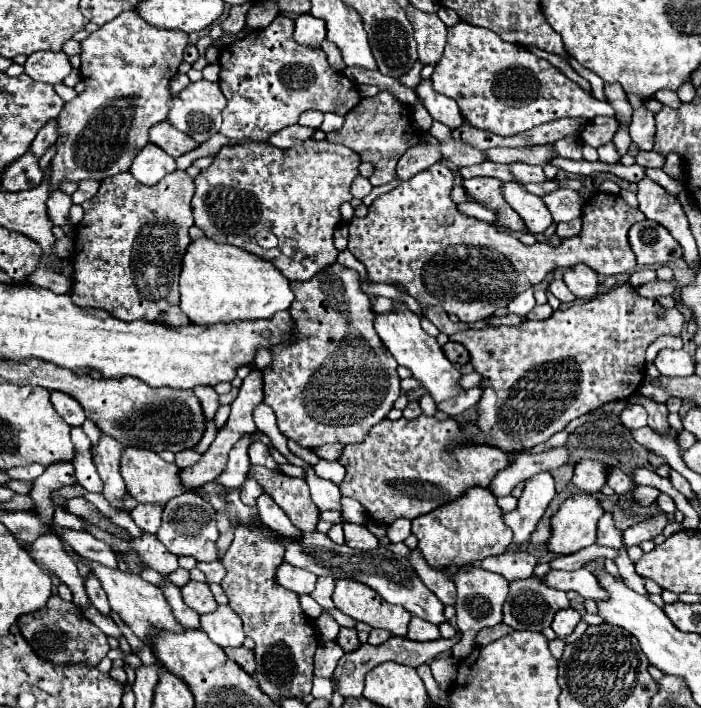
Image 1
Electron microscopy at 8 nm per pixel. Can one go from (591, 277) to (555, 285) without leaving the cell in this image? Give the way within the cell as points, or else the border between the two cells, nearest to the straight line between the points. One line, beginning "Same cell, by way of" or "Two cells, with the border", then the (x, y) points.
Two cells, with the border (563, 279), (568, 290), (578, 300)

